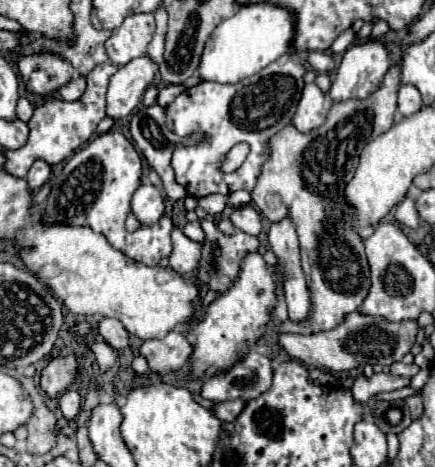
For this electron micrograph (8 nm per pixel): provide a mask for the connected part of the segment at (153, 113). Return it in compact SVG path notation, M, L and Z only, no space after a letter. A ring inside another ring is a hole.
M144 107L142 111L138 111L130 121L130 133L150 167L160 175L168 199L184 199L186 189L174 183L174 171L170 165L172 151L176 149L180 139L166 127L164 107Z

